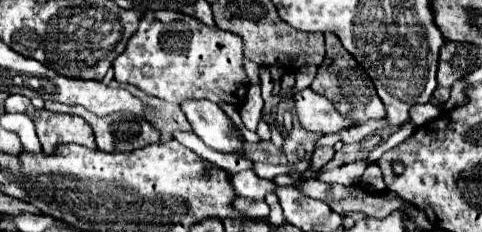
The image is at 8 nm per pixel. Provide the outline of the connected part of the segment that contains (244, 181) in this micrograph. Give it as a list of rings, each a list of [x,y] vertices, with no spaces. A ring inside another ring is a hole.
[[[251,169],[231,175],[231,183],[239,197],[249,197],[249,199],[263,199],[265,193],[274,193],[276,185],[273,180],[257,177]]]

